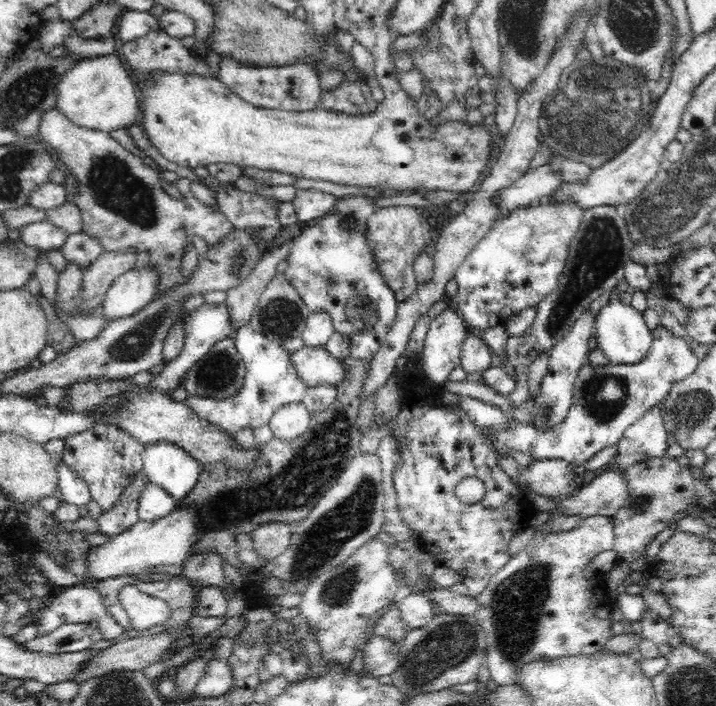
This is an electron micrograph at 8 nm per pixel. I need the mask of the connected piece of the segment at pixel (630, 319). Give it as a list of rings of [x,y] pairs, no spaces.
[[[618,298],[612,299],[597,312],[593,333],[597,337],[598,348],[612,364],[629,365],[644,360],[653,340],[653,331],[642,319],[642,313],[632,305],[623,304]]]

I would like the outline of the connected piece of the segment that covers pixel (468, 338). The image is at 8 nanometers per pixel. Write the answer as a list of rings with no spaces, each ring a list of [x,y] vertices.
[[[474,330],[467,332],[461,346],[461,366],[466,374],[484,372],[493,365],[491,358],[492,351],[484,342],[481,333]]]

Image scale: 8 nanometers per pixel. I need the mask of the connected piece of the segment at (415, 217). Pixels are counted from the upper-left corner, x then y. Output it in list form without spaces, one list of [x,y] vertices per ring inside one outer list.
[[[388,206],[379,209],[370,218],[366,243],[370,246],[383,280],[386,280],[386,284],[392,289],[399,303],[408,300],[414,294],[419,284],[413,268],[415,259],[420,252],[425,252],[426,246],[432,243],[434,237],[428,217],[414,206]]]

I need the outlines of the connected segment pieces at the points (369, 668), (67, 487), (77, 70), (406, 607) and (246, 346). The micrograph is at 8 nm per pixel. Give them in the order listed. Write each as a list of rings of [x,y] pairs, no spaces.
[[[373,636],[363,651],[365,671],[376,678],[392,675],[399,666],[400,650],[401,642]]]
[[[63,459],[57,467],[57,483],[66,502],[78,506],[84,506],[91,500],[88,485],[80,478],[80,475]]]
[[[116,54],[94,56],[78,61],[60,78],[56,86],[56,109],[83,128],[106,132],[126,129],[138,123],[139,105],[136,78]]]
[[[426,591],[410,593],[396,605],[396,608],[410,631],[432,622],[438,611],[434,603],[429,600]]]
[[[246,325],[236,331],[234,344],[245,364],[245,377],[238,392],[221,400],[189,396],[185,404],[198,417],[206,420],[206,423],[214,424],[222,431],[226,431],[226,434],[236,436],[241,428],[248,427],[252,430],[260,428],[268,424],[269,418],[276,410],[288,404],[302,402],[306,390],[310,387],[298,377],[296,367],[292,367],[291,354],[281,343],[270,340]]]

